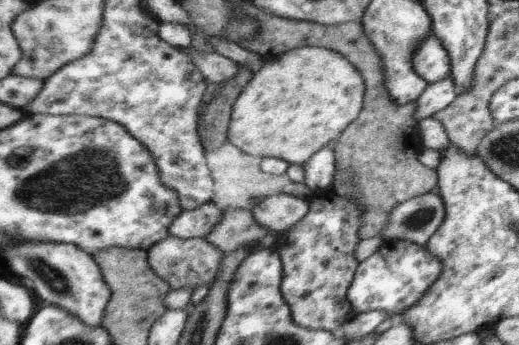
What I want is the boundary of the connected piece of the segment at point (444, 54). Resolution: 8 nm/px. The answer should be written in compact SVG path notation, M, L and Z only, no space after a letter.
M433 30L416 50L412 65L416 73L425 79L428 86L449 78L452 70L451 55L448 54L447 48Z

